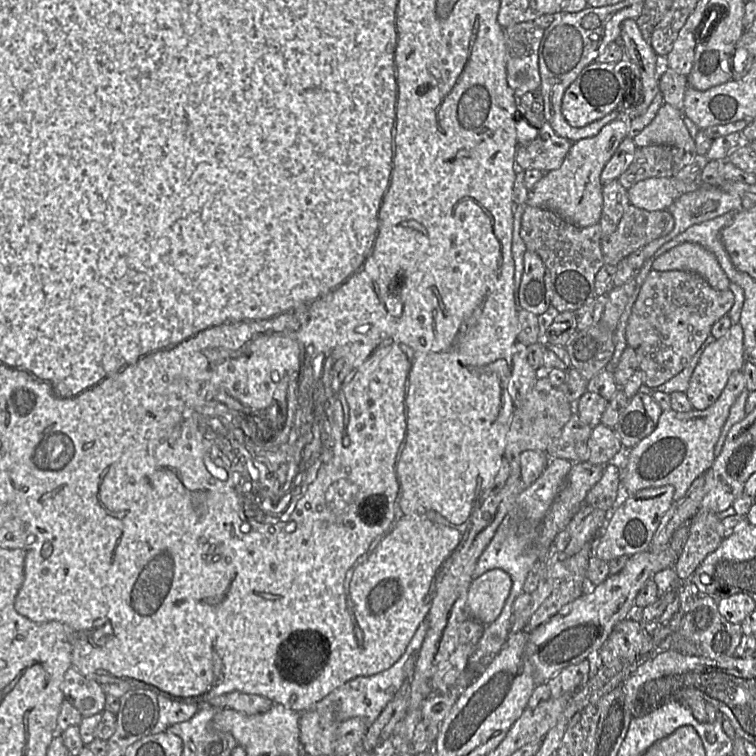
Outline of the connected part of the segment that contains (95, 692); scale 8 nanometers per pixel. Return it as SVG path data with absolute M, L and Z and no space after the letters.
M72 666L66 671L62 682L64 700L75 707L82 717L89 717L105 710L106 696L102 686L84 677Z

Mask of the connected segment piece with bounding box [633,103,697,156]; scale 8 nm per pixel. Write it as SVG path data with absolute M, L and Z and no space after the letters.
M666 103L633 141L637 147L669 145L697 155L695 141L684 124L680 111Z

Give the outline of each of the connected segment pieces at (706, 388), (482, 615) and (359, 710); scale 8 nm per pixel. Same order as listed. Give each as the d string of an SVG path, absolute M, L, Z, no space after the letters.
M733 324L725 335L705 348L693 371L689 387L685 392L693 408L704 410L711 406L721 395L731 374L742 370L745 361L743 327L741 324Z
M492 569L473 579L467 595L468 616L483 625L492 623L501 613L510 593L510 575L502 569Z
M426 617L420 623L405 652L390 668L374 675L356 677L336 688L321 700L313 703L308 709L318 712L331 712L338 722L358 717L370 726L413 674L427 631L428 620Z

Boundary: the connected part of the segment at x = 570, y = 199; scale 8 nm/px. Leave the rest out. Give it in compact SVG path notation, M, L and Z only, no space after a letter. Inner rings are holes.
M617 118L605 125L596 136L573 143L562 165L544 173L535 184L529 192L527 204L549 209L579 228L599 223L603 206L601 172L622 140L627 137L630 121Z

